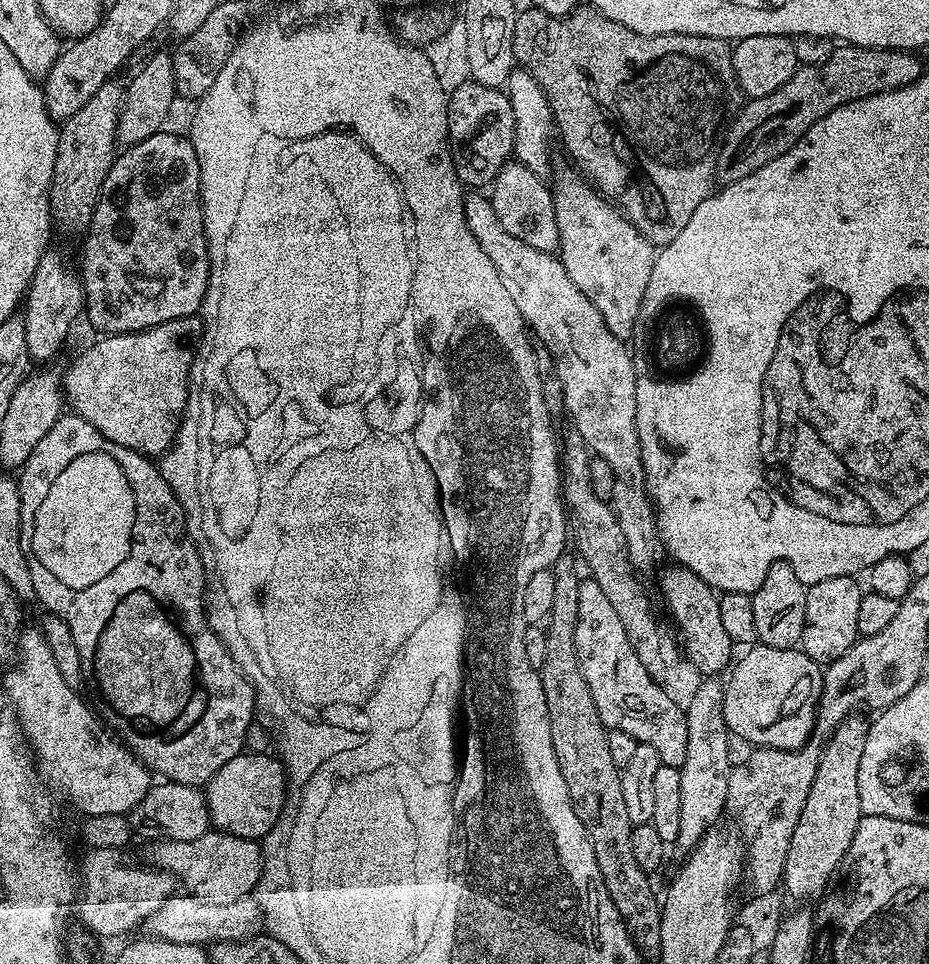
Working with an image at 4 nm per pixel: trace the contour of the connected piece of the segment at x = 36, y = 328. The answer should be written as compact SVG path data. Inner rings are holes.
M47 250L41 256L26 297L22 302L22 315L26 326L26 350L33 361L48 362L64 344L68 331L76 319L81 319L84 307L84 286L72 264L60 252Z

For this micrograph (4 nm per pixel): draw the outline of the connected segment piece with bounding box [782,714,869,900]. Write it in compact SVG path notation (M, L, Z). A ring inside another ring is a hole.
M853 714L845 718L842 723L836 727L834 734L828 743L823 745L820 761L816 767L816 773L814 774L814 786L810 786L810 794L806 798L806 806L802 810L802 814L798 818L798 826L794 826L794 834L790 838L790 850L786 850L786 866L784 867L784 879L782 881L783 891L788 891L790 895L796 900L808 900L811 896L816 896L824 887L828 884L828 879L832 875L837 875L838 869L843 865L844 856L850 850L850 842L854 842L854 830L858 830L858 822L860 817L864 815L862 810L862 798L858 798L858 766L862 766L862 754L866 751L866 734L868 733L869 721L863 720L863 715Z

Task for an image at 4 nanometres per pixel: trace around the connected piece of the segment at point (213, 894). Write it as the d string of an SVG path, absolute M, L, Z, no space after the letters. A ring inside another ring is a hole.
M210 830L202 838L194 838L194 842L158 840L151 848L151 863L155 867L169 872L187 895L197 896L206 902L225 904L253 895L264 869L264 849L257 841L219 830Z

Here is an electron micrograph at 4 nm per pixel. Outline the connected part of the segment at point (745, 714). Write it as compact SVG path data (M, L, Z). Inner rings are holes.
M759 643L743 652L733 663L730 678L724 684L723 717L729 733L750 742L753 747L800 749L811 739L816 725L817 702L824 684L821 665L800 648L766 647Z

